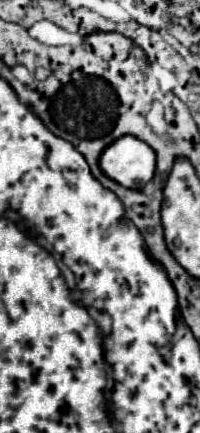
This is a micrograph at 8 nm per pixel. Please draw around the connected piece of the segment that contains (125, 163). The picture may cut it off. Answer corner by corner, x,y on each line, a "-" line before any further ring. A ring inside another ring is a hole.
133,135
115,139
99,157
101,171
127,189
141,191
155,173
155,151

